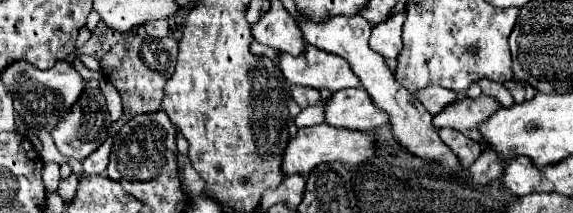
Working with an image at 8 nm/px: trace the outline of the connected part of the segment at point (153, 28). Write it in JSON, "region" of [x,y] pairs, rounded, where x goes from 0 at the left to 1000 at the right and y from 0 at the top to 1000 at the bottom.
{"region":[[[271,94],[271,103],[257,103],[253,141],[264,178],[288,178],[295,160],[295,113],[291,94]]]}

